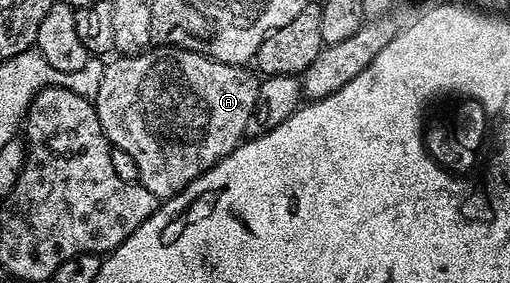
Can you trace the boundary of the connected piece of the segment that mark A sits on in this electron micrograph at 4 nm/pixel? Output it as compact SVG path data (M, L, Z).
M152 47L149 51L118 58L122 59L111 58L109 60L111 63L107 62L102 68L101 75L97 76L98 92L92 95L92 102L94 108L98 111L100 125L104 129L107 139L110 140L113 146L128 151L129 156L136 161L136 166L139 170L137 182L147 187L159 201L165 201L173 195L178 195L189 183L196 181L196 177L200 177L205 171L212 169L220 160L228 157L228 153L235 151L239 143L243 142L246 135L248 117L252 117L252 109L256 105L256 93L260 82L259 76L253 70L251 70L252 72L246 71L250 69L237 63L221 63L212 57L189 51L183 47Z

